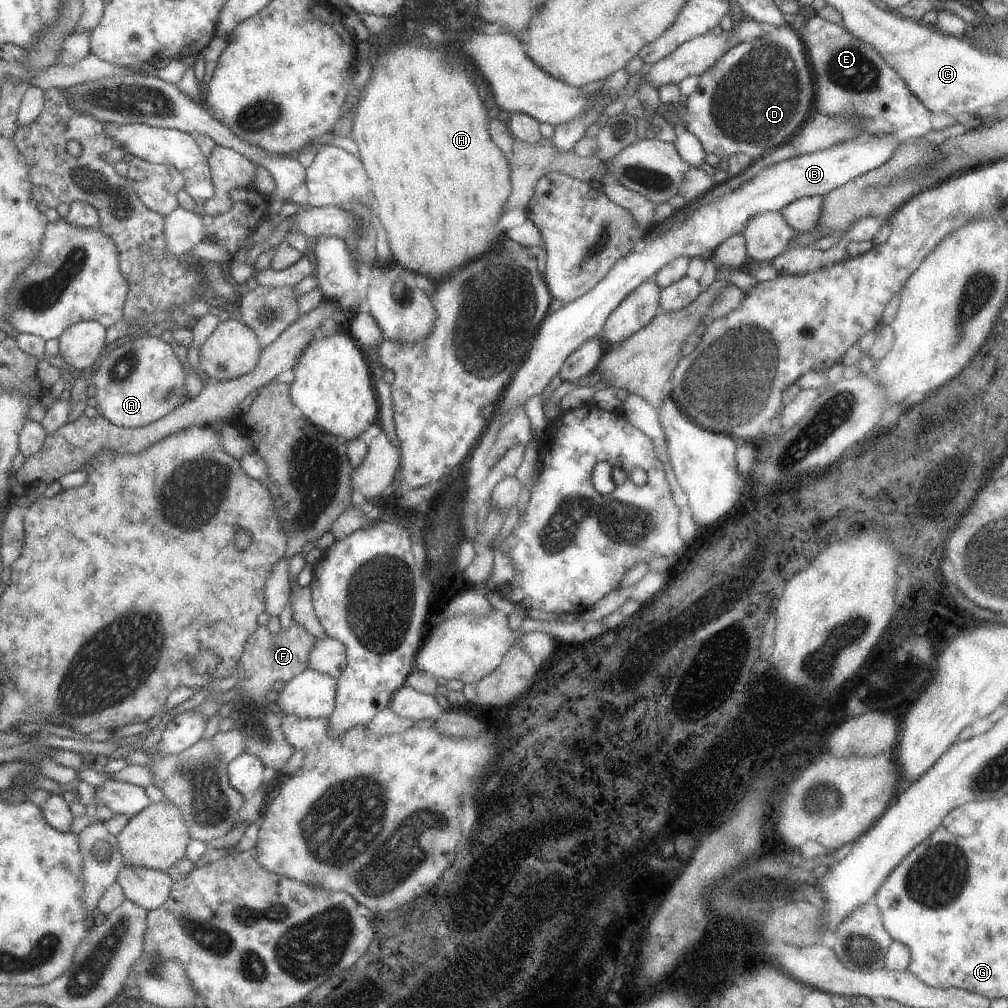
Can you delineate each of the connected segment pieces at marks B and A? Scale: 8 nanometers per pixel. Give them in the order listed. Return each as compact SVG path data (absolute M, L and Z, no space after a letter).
M865 134L861 137L860 144L839 141L833 145L835 146L831 145L831 148L817 150L815 154L811 152L797 155L769 164L767 168L751 176L749 182L741 184L741 188L737 186L735 190L721 194L715 200L697 206L687 216L683 214L683 218L681 216L675 218L673 224L671 222L669 226L665 224L663 230L659 232L648 232L640 245L630 250L625 258L616 260L615 264L607 270L607 274L591 290L547 315L533 336L529 352L511 376L509 384L503 388L499 400L495 402L493 414L485 424L480 437L485 436L490 425L500 423L510 411L519 410L530 397L545 389L557 375L567 356L575 348L579 348L582 342L598 333L605 318L611 314L611 310L618 302L623 300L633 288L637 288L641 282L651 279L663 264L667 264L669 260L677 256L700 257L705 250L713 251L727 236L741 234L745 224L753 216L757 216L757 213L777 212L789 202L793 202L795 198L803 198L803 196L821 195L823 197L829 190L883 164L896 150L898 143L897 138L893 138L893 134L881 136L881 138Z
M159 332L144 337L133 335L119 344L112 345L104 354L101 364L93 373L89 383L88 395L93 396L93 400L97 402L95 404L97 415L107 422L127 428L142 427L155 422L182 403L181 397L186 395L183 383L185 375L181 358L174 354L171 344L167 344L159 338Z

